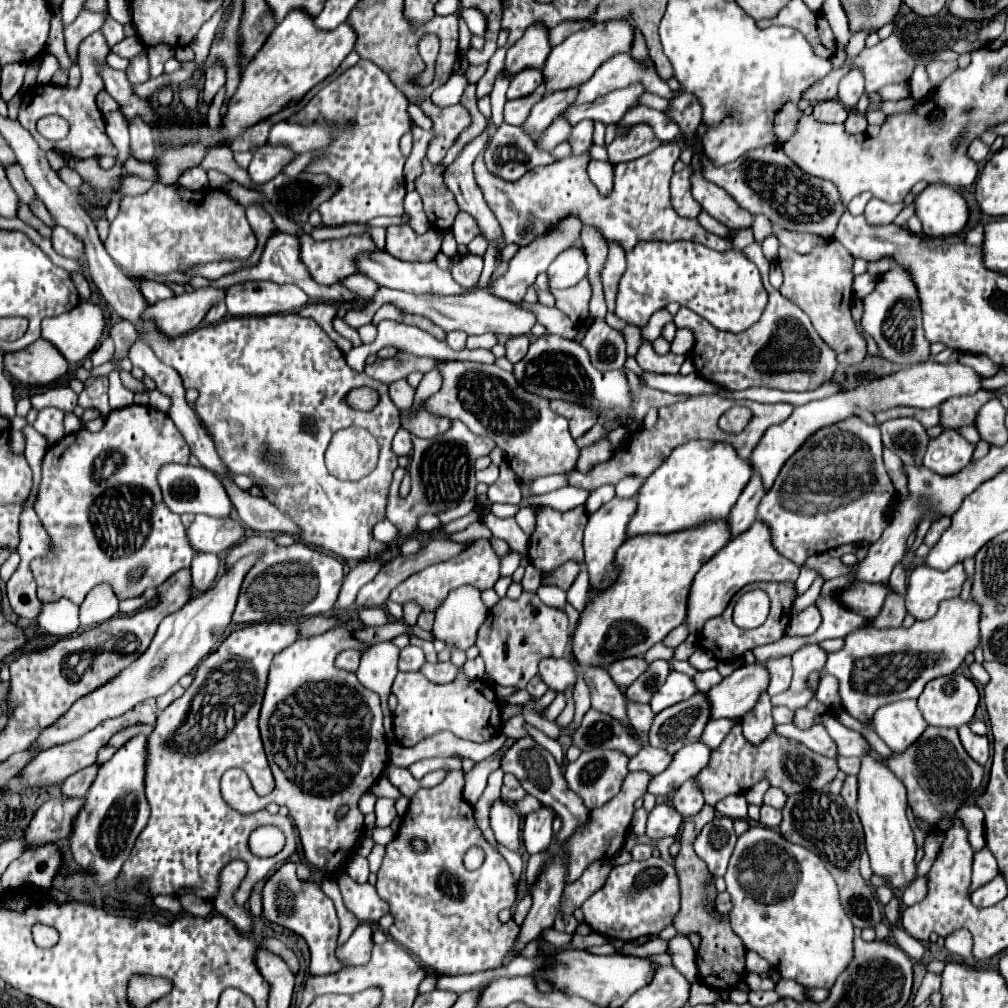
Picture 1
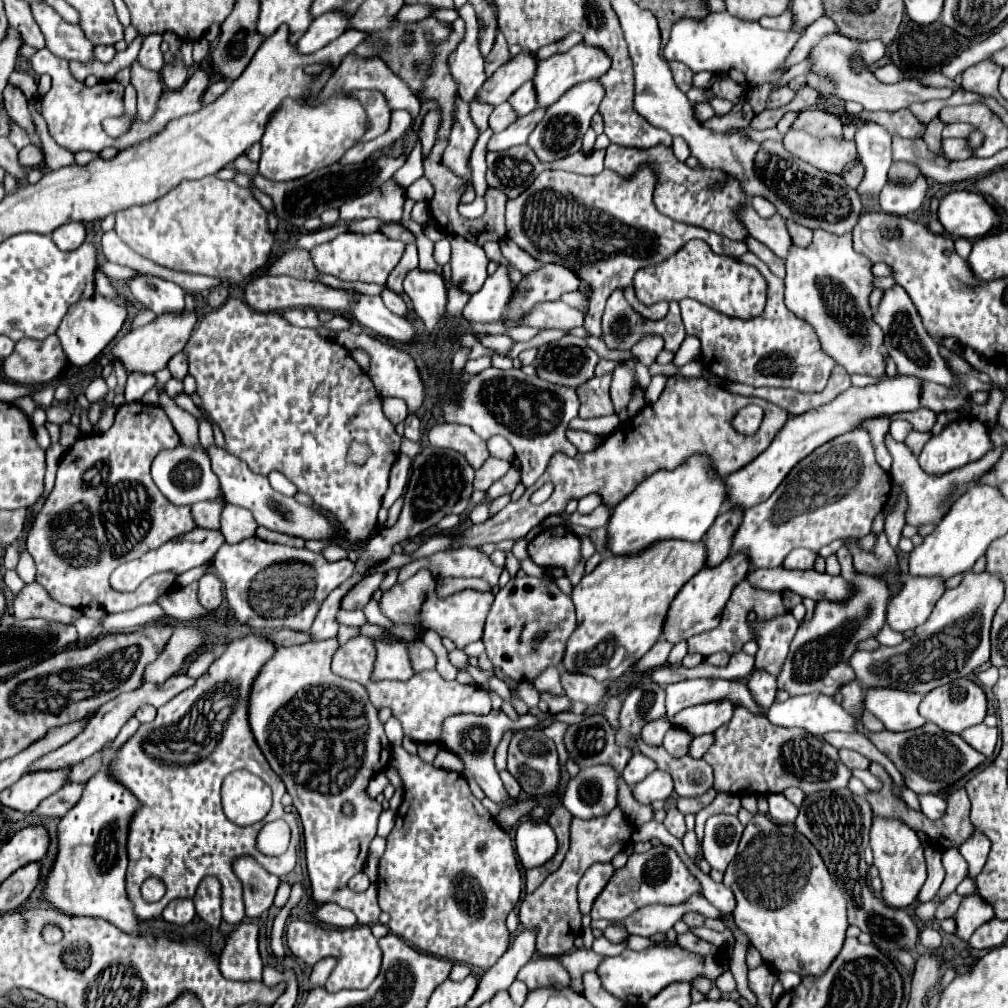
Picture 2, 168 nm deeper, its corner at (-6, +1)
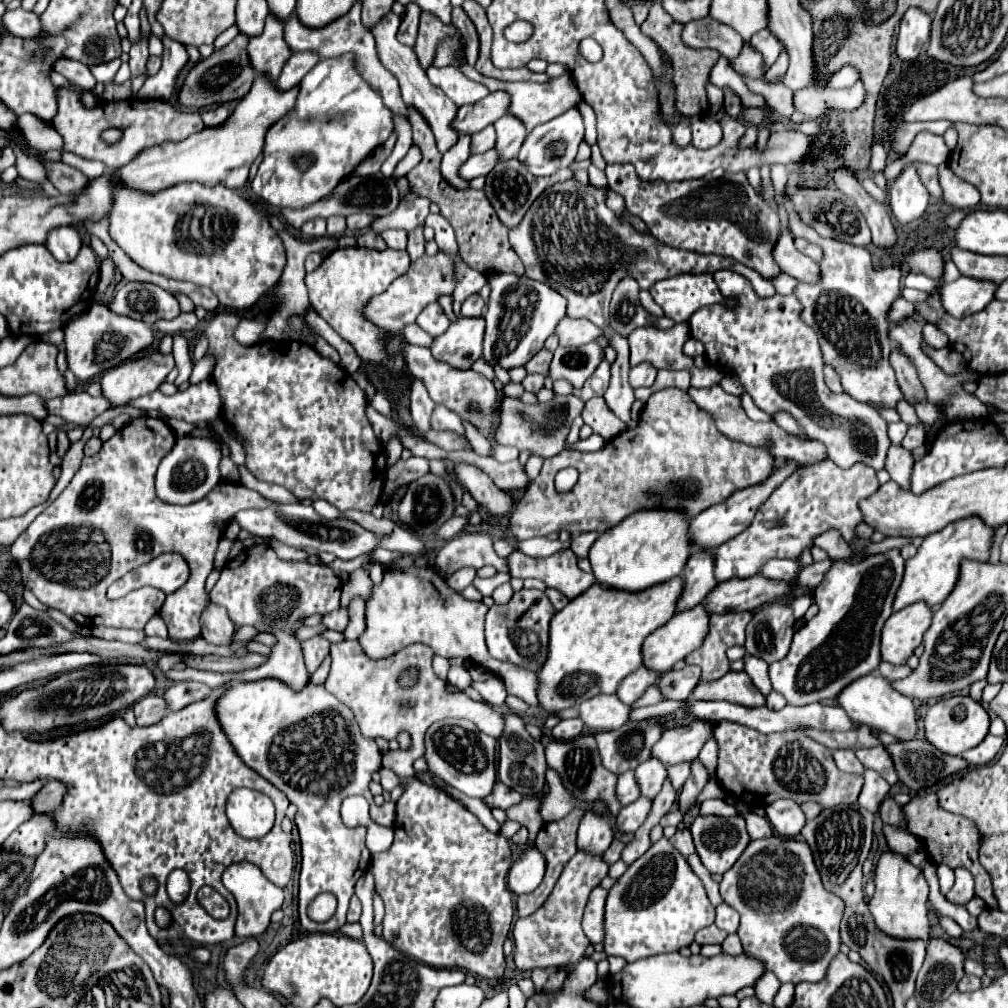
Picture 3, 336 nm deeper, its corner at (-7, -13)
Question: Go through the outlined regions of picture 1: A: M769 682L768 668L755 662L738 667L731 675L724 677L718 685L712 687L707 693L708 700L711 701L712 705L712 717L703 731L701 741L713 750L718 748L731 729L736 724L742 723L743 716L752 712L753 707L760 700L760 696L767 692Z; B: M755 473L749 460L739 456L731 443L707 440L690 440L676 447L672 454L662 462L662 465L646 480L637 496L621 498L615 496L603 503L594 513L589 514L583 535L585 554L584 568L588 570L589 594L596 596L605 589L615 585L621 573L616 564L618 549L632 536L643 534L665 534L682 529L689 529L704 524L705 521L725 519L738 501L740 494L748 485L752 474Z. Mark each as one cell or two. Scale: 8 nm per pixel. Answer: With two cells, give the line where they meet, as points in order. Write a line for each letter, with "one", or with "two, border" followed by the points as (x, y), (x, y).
A: two, border (742, 717), (724, 716), (711, 720)
B: two, border (637, 496), (637, 506), (626, 527), (626, 533), (629, 536)

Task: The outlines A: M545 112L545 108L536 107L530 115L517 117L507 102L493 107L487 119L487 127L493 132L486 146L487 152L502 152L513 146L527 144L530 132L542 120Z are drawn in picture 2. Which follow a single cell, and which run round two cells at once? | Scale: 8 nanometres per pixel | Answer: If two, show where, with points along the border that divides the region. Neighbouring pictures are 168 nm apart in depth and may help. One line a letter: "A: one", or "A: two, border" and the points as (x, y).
A: two, border (517, 117), (512, 123), (493, 133)

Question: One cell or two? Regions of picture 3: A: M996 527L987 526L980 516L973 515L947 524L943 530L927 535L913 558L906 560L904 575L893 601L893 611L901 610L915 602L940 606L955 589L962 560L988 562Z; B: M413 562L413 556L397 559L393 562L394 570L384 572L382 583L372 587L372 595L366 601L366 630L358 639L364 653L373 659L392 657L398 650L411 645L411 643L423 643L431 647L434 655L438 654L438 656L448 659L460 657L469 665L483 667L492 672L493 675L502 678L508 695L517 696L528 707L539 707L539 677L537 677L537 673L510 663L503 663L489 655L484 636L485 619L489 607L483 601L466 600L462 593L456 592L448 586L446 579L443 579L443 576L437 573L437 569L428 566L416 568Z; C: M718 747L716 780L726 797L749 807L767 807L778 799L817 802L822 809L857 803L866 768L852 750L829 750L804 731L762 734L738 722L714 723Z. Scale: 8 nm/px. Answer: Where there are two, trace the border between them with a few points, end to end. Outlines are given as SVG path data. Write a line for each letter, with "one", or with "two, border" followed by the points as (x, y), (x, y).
A: one
B: one
C: two, border (833, 751), (833, 761), (841, 770), (862, 776)

